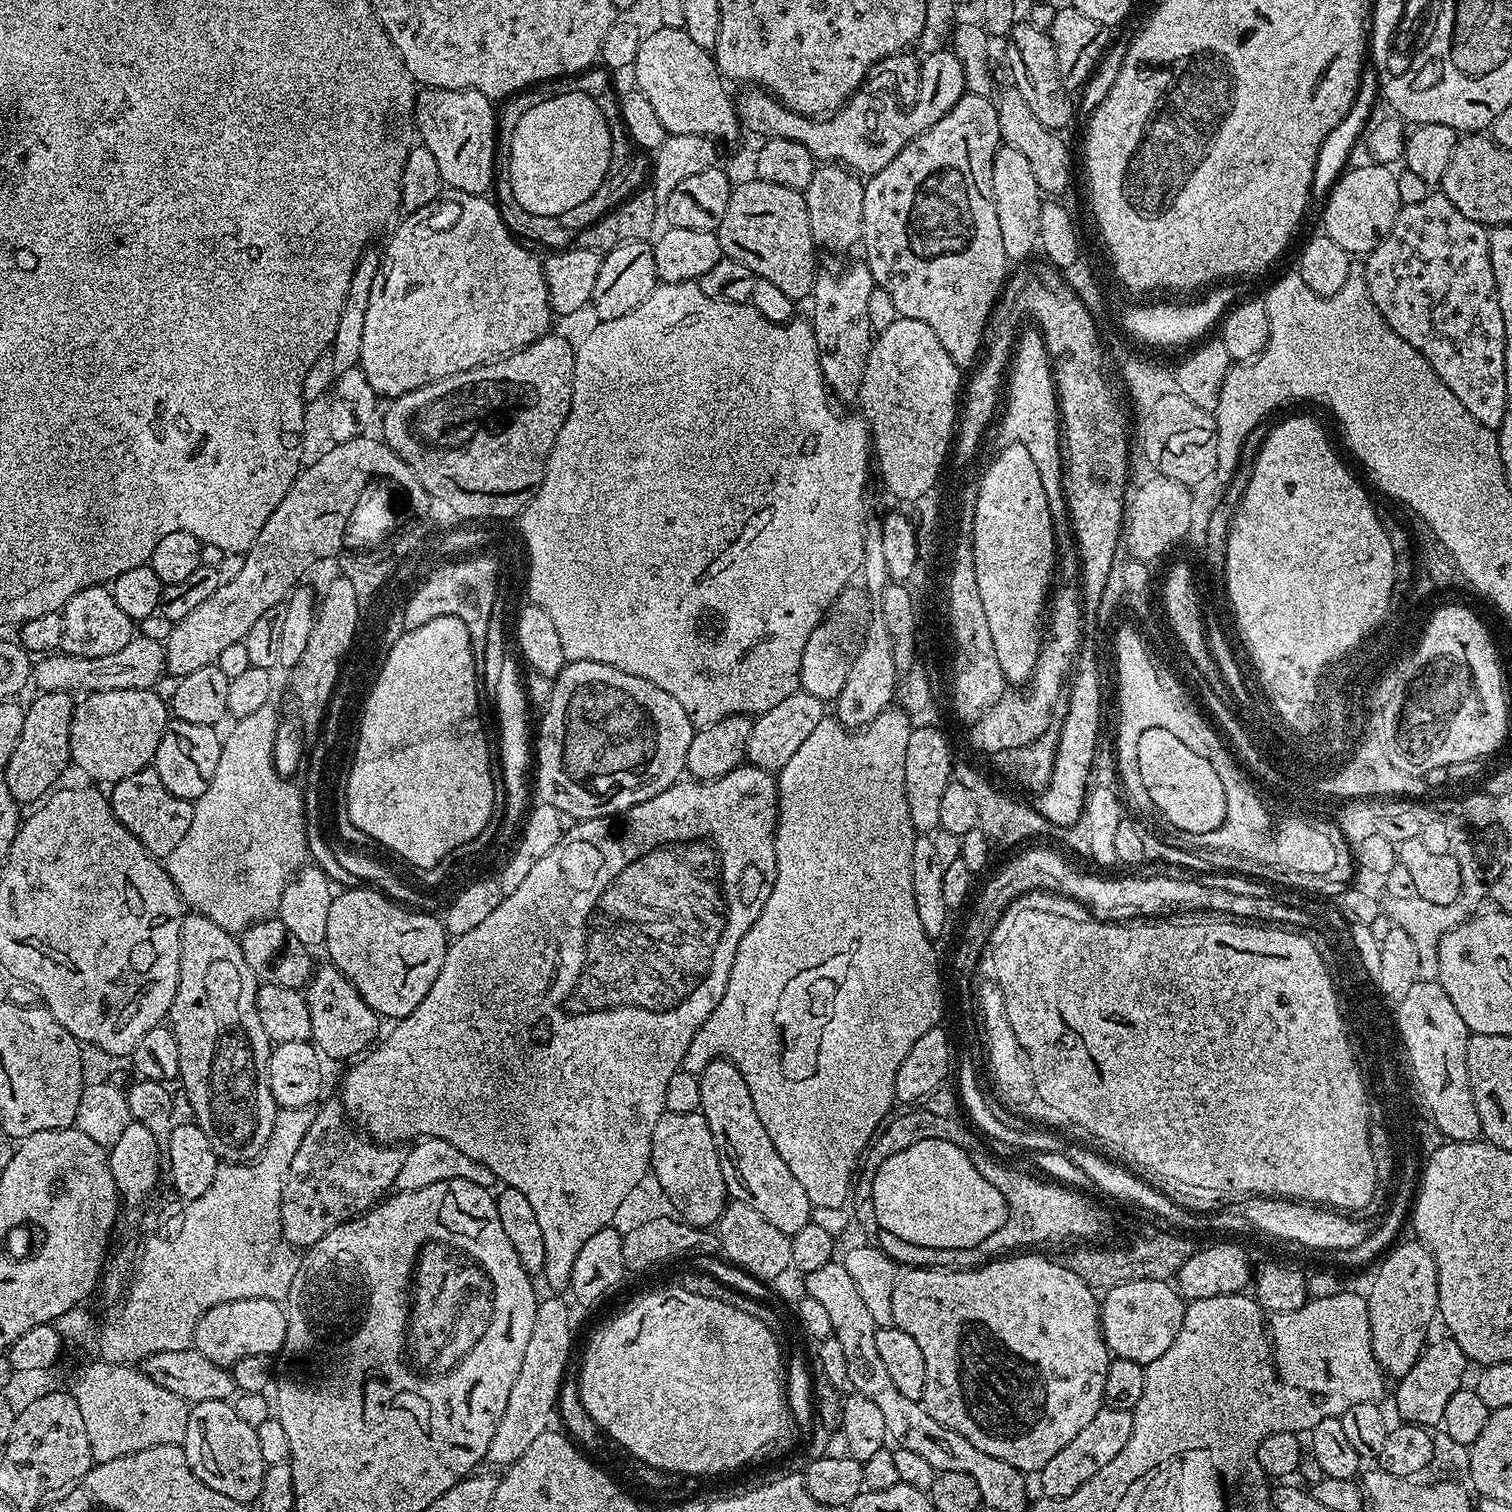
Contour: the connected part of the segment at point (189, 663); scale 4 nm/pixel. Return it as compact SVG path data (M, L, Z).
M365 434L362 436L355 436L349 440L341 440L331 445L333 448L329 452L324 452L312 465L301 467L299 474L296 476L296 481L290 486L290 490L286 494L286 498L282 498L282 502L278 502L278 510L274 510L274 514L270 514L270 518L266 518L266 526L262 526L262 534L258 534L258 538L254 538L252 547L247 552L243 553L244 565L241 572L234 577L230 582L225 584L220 583L218 590L214 590L214 594L210 594L210 598L206 598L206 602L202 602L202 606L197 606L191 612L186 614L186 618L175 621L170 630L170 638L163 641L164 646L164 663L166 665L166 672L169 677L179 678L190 674L194 670L202 670L202 666L210 666L216 663L218 654L222 654L222 650L227 650L228 647L234 642L243 640L246 638L246 634L250 634L250 626L254 626L255 620L259 618L265 612L270 610L270 606L278 606L283 604L288 599L289 594L297 584L301 583L305 579L304 572L308 572L315 566L319 560L328 560L331 556L341 554L343 549L343 541L340 539L340 519L344 516L348 516L348 508L352 508L352 500L356 500L356 492L360 492L360 484L364 484L364 476L372 476L372 472L388 472L388 476L396 476L396 480L404 480L404 484L408 484L408 488L412 488L412 500L416 500L417 505L422 511L427 513L430 508L430 497L428 491L422 486L422 482L418 480L416 475L410 470L410 466L406 466L406 462L402 462L402 458L398 458L398 454L394 454L394 450L390 445L385 444L383 439L377 438L376 440L371 434Z

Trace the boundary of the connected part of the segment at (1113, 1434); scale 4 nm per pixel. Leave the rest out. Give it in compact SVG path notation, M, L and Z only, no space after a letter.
M1107 1406L1100 1408L1091 1422L1067 1446L1062 1446L1062 1450L1058 1450L1058 1454L1054 1454L1054 1458L1050 1458L1046 1466L1042 1466L1038 1474L1040 1488L1044 1491L1041 1493L1054 1500L1074 1494L1074 1490L1090 1482L1090 1478L1094 1478L1094 1474L1098 1474L1102 1466L1114 1462L1114 1458L1126 1446L1126 1442L1130 1442L1130 1430L1134 1430L1131 1412L1114 1410Z

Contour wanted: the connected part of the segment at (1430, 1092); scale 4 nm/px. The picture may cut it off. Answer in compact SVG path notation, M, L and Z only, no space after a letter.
M1421 978L1410 986L1407 1000L1400 1009L1399 1026L1403 1028L1412 1063L1416 1065L1419 1091L1422 1093L1424 1109L1437 1123L1443 1139L1457 1140L1481 1139L1478 1110L1474 1110L1474 1094L1470 1094L1470 1074L1466 1074L1466 1046L1469 1030L1462 1022L1462 1014L1450 1002L1446 990L1442 990L1439 979Z

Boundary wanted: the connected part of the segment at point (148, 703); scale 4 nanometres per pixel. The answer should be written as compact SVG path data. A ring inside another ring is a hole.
M102 690L90 692L84 700L72 709L70 722L70 754L71 763L76 764L89 776L89 781L99 782L104 786L117 784L122 778L130 778L130 774L138 774L138 770L149 767L155 761L158 742L162 742L162 734L170 719L170 708L159 696L159 691L146 690Z

